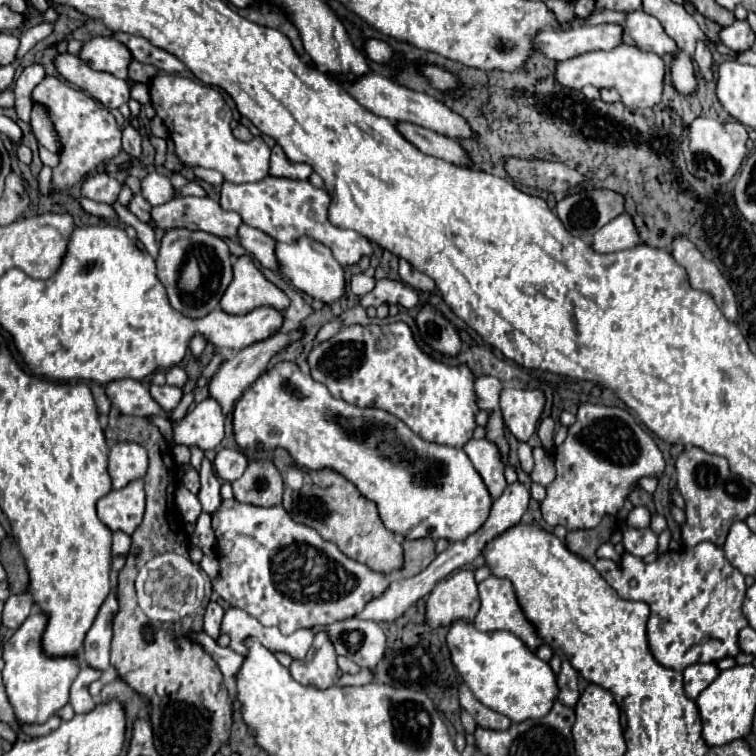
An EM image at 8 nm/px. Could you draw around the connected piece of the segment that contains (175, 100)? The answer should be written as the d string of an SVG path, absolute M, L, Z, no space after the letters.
M158 75L150 81L149 92L156 114L164 117L170 139L174 141L174 155L182 165L216 169L230 183L260 181L268 175L270 147L262 137L244 143L232 135L232 113L216 89L180 75Z

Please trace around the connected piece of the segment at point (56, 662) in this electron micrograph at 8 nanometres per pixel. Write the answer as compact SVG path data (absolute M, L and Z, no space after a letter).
M44 611L30 615L20 629L4 641L4 685L8 699L14 707L14 715L20 723L44 723L48 717L52 717L60 707L68 703L68 689L74 681L74 677L80 671L80 659L76 655L60 655L50 657L42 649L42 635L48 625L48 615Z

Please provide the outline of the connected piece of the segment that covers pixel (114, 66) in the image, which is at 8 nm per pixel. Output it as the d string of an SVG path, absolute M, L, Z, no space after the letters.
M94 37L84 43L80 57L96 71L112 73L118 79L128 79L128 65L132 61L130 49L114 37Z

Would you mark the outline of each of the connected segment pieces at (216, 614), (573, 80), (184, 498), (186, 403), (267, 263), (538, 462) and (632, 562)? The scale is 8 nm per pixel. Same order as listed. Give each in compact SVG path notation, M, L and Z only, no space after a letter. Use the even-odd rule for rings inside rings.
M210 601L206 607L206 613L204 613L204 633L210 635L212 639L220 637L222 615L224 615L224 609L216 601Z
M618 45L618 49L612 51L584 53L558 63L556 69L556 79L570 89L582 89L584 85L594 85L598 89L602 87L616 89L626 107L638 107L638 109L654 107L660 101L664 89L664 75L666 75L666 65L660 55L644 53L638 47L630 45Z
M178 485L178 489L174 491L174 503L186 523L196 523L202 511L202 505L194 493L190 493L184 485Z
M188 391L188 393L184 393L184 397L182 397L182 401L178 403L178 407L170 413L170 421L172 423L178 423L178 421L182 421L184 419L184 415L186 415L186 409L190 407L190 403L194 401L194 391Z
M242 225L238 229L238 241L250 255L254 255L254 259L258 259L262 267L280 273L280 263L276 257L276 241L270 235L262 233L260 229Z
M536 447L534 449L534 471L530 473L532 481L540 483L540 485L550 485L556 477L556 469L554 469L554 455L550 451L546 451L544 447Z
M702 542L672 553L666 551L654 563L644 563L640 557L624 553L620 565L610 559L598 559L594 567L621 598L644 601L650 607L648 643L652 655L664 667L684 671L694 663L716 663L722 657L734 657L740 651L738 633L748 625L742 615L746 583L744 575L728 563L721 547ZM632 579L638 581L636 587L629 585ZM704 635L718 637L720 641L702 641Z

